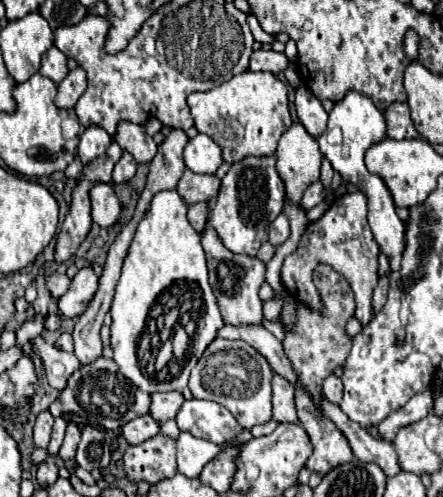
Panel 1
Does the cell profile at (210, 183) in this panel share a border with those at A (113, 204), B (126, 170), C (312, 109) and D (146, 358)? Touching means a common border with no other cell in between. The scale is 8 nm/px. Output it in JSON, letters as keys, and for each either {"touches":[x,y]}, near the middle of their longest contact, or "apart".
{"A":"apart","B":"apart","C":"apart","D":{"touches":[181,198]}}

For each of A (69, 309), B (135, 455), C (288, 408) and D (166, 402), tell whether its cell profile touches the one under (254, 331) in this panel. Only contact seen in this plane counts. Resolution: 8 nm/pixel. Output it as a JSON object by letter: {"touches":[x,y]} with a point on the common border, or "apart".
{"A":"apart","B":"apart","C":{"touches":[283,377]},"D":"apart"}

